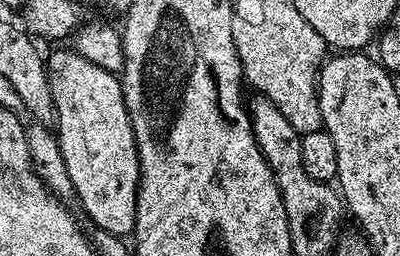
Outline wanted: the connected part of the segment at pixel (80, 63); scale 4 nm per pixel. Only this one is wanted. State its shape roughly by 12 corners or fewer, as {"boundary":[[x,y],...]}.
{"boundary":[[46,65],[56,137],[97,229],[129,237],[139,156],[121,79]]}

